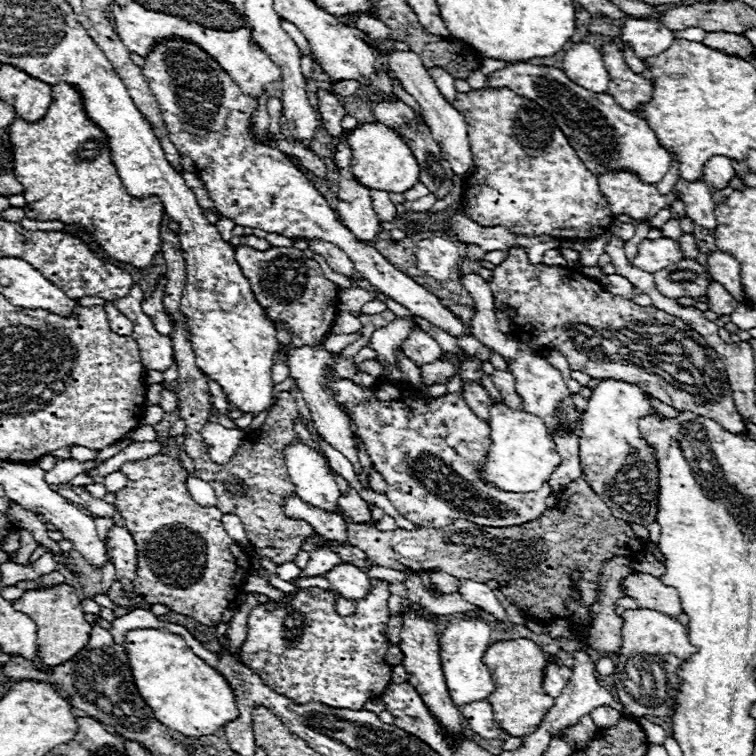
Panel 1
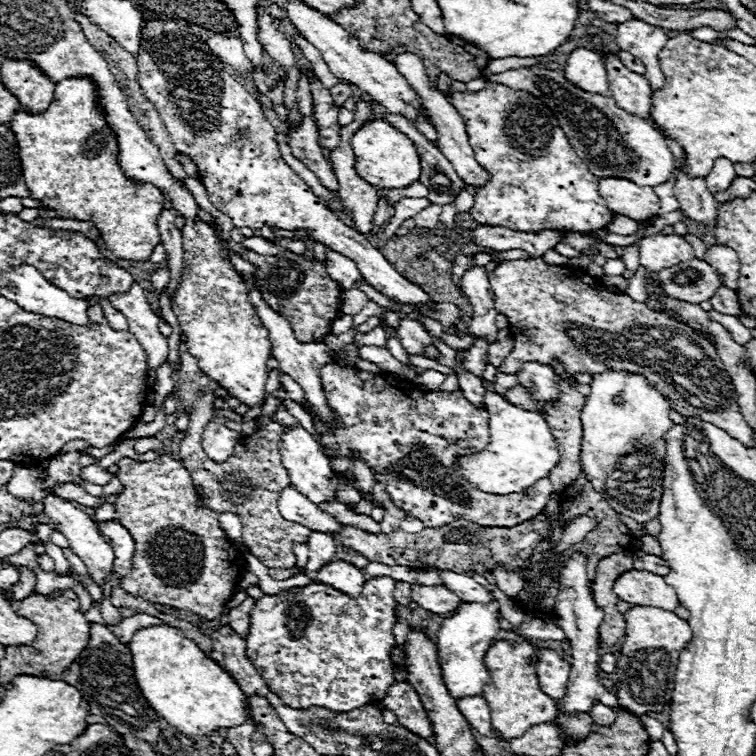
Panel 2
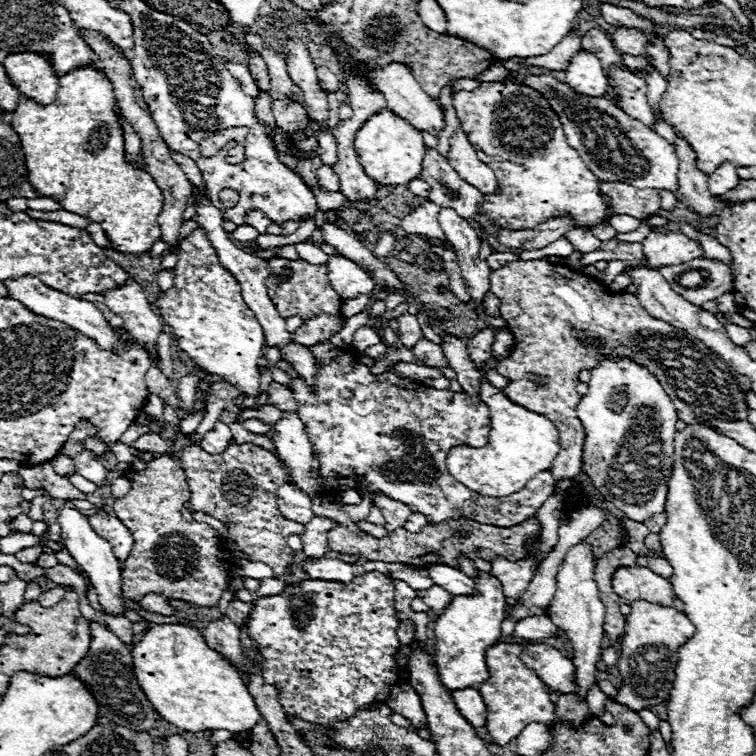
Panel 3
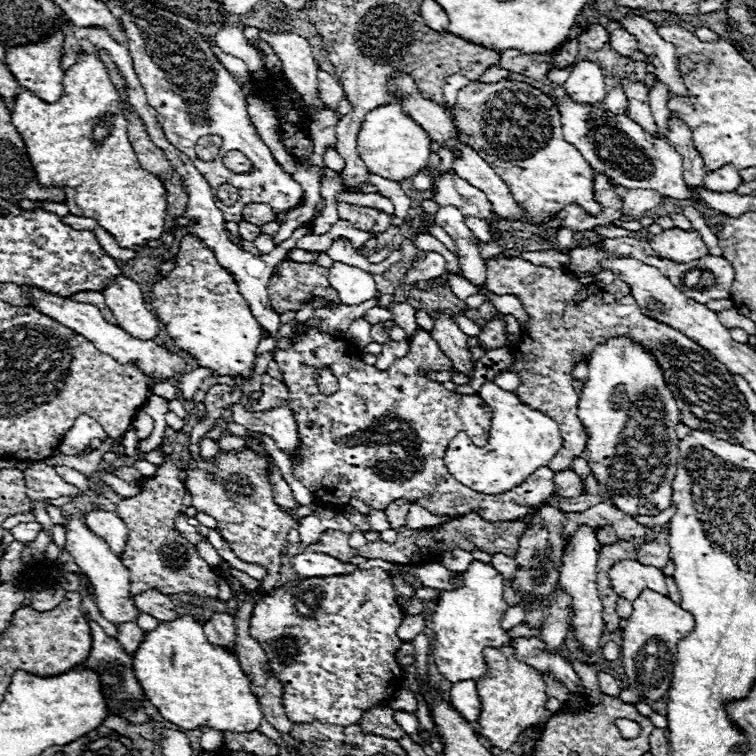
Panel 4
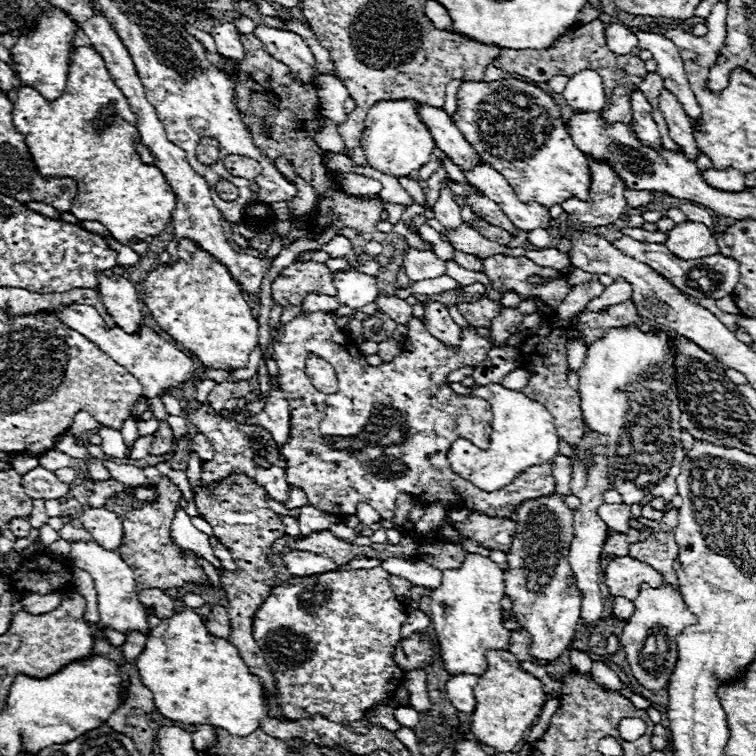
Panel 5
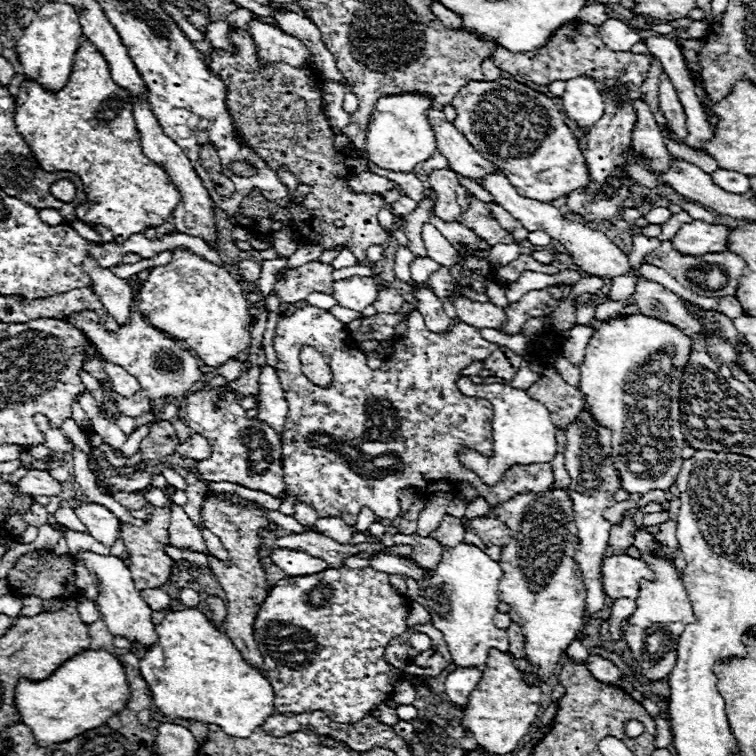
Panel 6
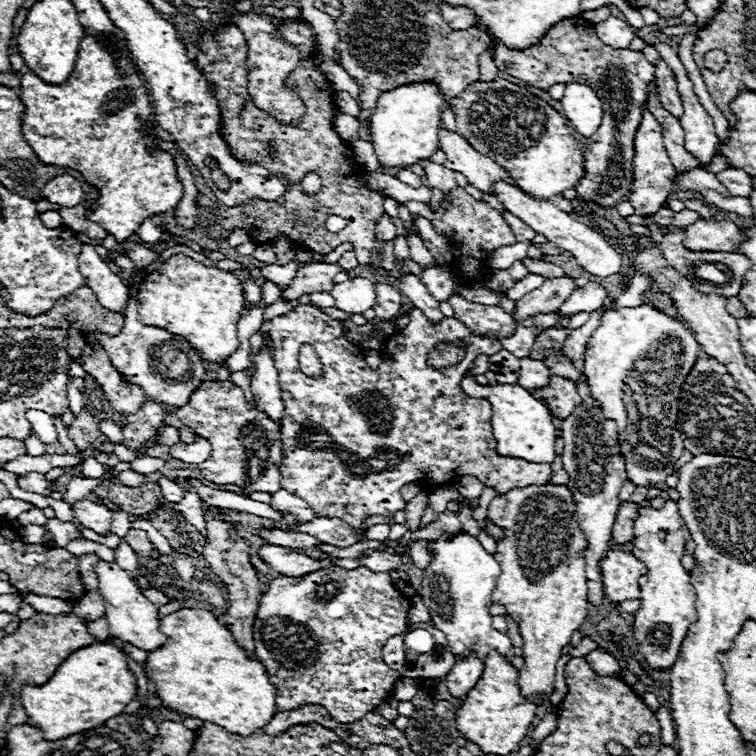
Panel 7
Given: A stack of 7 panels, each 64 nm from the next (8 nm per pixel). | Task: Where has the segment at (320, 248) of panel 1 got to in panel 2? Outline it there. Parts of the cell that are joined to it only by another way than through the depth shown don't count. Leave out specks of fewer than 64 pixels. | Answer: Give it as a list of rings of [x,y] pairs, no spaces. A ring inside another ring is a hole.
[[[326,248],[326,270],[328,276],[340,286],[340,290],[354,290],[354,282],[362,282],[364,276],[356,268],[356,264],[340,252]]]

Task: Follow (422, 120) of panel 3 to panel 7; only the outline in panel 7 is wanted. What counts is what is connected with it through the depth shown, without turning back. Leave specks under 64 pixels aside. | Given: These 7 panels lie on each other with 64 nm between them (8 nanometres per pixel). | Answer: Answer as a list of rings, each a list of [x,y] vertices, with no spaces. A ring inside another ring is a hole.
[[[440,128],[440,148],[446,152],[446,166],[454,172],[462,172],[466,180],[484,194],[494,194],[492,184],[504,180],[514,184],[508,170],[500,168],[492,158],[476,152],[460,134]]]

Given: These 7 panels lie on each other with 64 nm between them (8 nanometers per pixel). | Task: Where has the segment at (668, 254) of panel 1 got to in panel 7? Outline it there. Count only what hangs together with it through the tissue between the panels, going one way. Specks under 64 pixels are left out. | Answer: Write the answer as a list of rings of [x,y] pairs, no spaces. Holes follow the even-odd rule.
[[[698,220],[686,226],[684,246],[694,252],[734,252],[744,242],[744,228],[728,220]]]

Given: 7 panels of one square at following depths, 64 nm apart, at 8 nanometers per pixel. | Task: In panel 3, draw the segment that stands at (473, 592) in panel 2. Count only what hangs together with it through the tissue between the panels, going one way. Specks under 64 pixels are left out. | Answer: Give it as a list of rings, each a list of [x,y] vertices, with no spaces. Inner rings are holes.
[[[432,564],[428,568],[428,576],[432,578],[432,582],[440,588],[444,588],[450,594],[472,594],[476,592],[472,578],[468,578],[466,574],[462,574],[456,568],[448,568],[444,564]]]

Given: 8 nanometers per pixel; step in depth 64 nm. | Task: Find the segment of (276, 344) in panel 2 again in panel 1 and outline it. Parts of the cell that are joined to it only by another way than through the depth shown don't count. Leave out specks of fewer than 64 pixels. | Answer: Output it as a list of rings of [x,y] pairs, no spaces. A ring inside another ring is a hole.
[[[272,322],[272,324],[274,324],[274,328],[276,328],[276,340],[278,340],[278,344],[280,344],[280,350],[282,350],[282,346],[288,346],[288,348],[290,348],[288,356],[284,358],[284,364],[286,364],[288,370],[290,370],[290,378],[294,378],[296,384],[298,384],[298,388],[302,390],[302,396],[304,396],[304,400],[306,400],[306,404],[308,404],[308,408],[310,408],[310,416],[312,416],[312,420],[314,420],[314,426],[318,428],[320,436],[322,436],[328,444],[332,444],[336,450],[340,450],[340,452],[354,464],[354,470],[356,470],[358,480],[362,482],[362,486],[364,486],[364,488],[370,488],[370,482],[366,480],[366,474],[360,472],[358,450],[356,450],[356,444],[354,444],[354,436],[352,436],[352,432],[350,432],[348,416],[338,408],[338,404],[336,404],[336,400],[334,400],[334,394],[326,388],[326,380],[324,380],[324,376],[322,376],[324,366],[334,366],[334,354],[328,352],[328,350],[324,350],[322,344],[296,348],[296,346],[292,344],[292,336],[288,334],[288,326],[286,326],[284,322]]]

